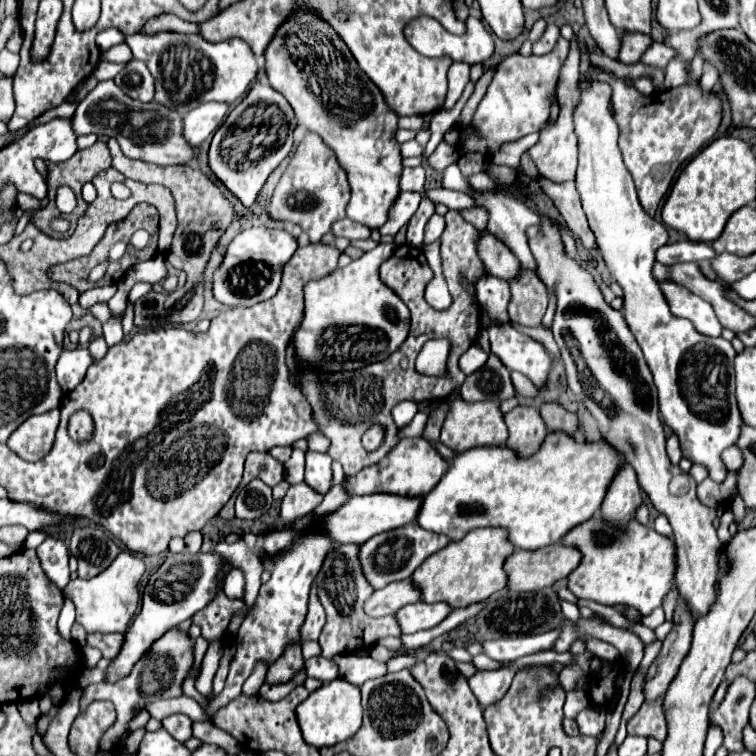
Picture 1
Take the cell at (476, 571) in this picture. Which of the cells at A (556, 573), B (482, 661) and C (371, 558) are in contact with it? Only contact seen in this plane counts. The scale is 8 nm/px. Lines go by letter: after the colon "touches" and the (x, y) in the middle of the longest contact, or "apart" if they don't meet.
A: touches (504, 569)
B: apart
C: touches (427, 558)

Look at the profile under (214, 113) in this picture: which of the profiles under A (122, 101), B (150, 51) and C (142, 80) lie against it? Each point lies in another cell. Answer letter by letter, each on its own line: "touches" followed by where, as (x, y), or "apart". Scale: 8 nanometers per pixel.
A: touches (183, 136)
B: touches (206, 103)
C: apart

